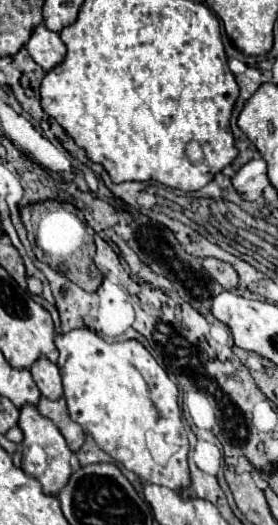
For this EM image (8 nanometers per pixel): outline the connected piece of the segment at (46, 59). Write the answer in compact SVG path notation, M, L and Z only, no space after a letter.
M39 25L31 39L27 41L27 51L43 71L51 71L65 59L65 43L61 41L59 33L49 31L45 25Z

